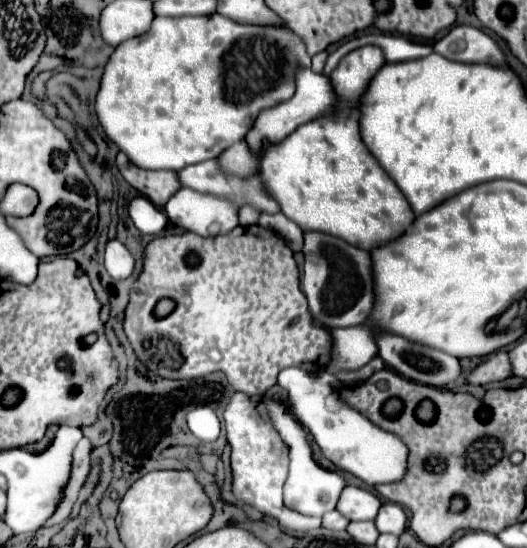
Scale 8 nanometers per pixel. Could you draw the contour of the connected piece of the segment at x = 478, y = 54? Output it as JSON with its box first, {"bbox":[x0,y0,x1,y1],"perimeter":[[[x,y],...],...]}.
{"bbox":[433,26,509,68],"perimeter":[[[455,26],[447,36],[435,42],[433,50],[449,60],[465,64],[491,64],[509,68],[509,62],[497,42],[473,26]]]}

